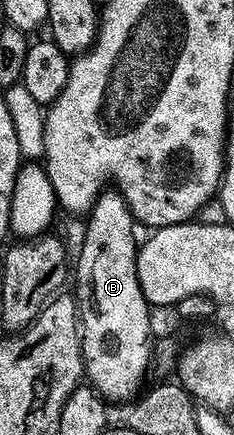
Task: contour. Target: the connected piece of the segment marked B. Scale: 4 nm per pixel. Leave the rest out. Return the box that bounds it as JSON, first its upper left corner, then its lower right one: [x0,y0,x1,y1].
[73,189,153,404]

